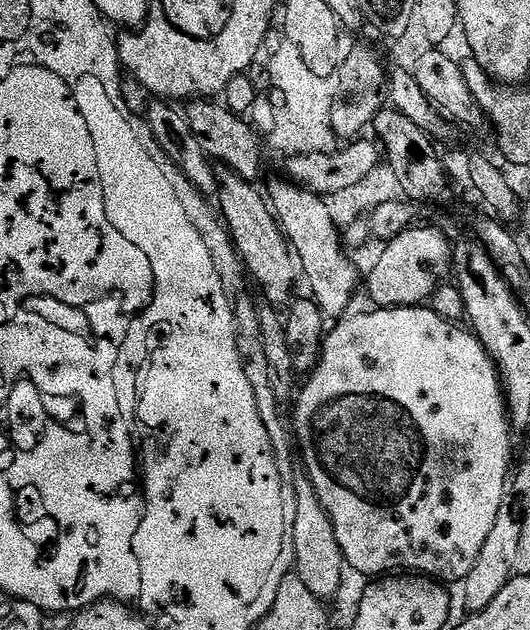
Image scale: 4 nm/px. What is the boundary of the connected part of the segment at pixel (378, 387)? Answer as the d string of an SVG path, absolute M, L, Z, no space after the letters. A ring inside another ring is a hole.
M430 306L379 308L372 312L349 315L336 329L329 331L320 349L320 361L312 369L308 380L299 385L292 408L292 428L296 431L296 444L300 447L302 467L308 471L310 482L318 494L318 502L326 510L344 555L345 565L367 578L379 578L397 570L411 570L416 574L431 576L439 582L463 582L493 529L494 518L502 506L506 485L510 480L512 462L512 436L514 429L508 418L506 393L496 370L496 363L488 356L475 332L459 328L443 320Z

